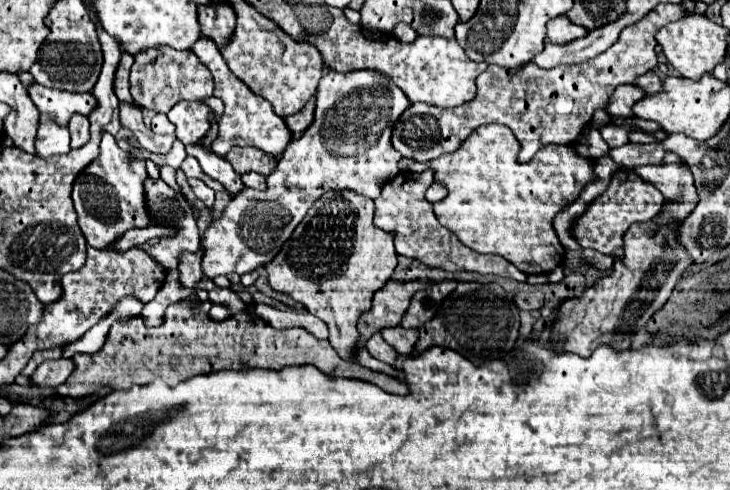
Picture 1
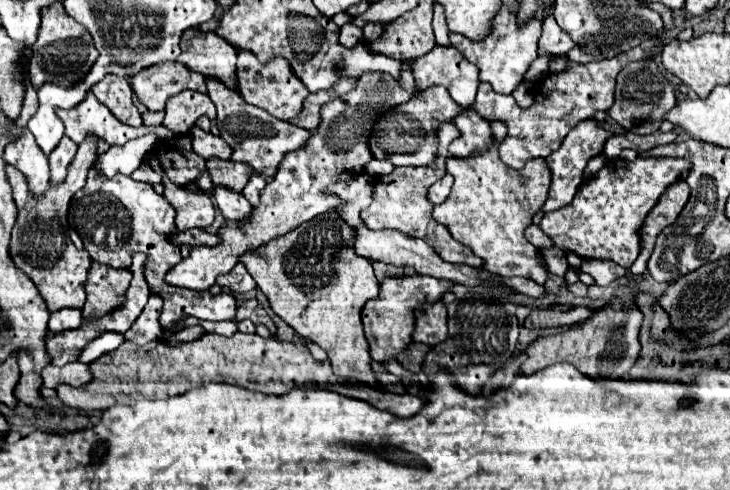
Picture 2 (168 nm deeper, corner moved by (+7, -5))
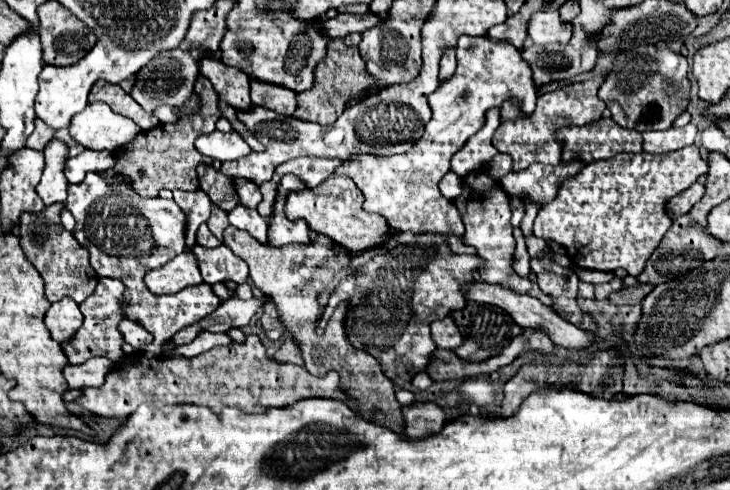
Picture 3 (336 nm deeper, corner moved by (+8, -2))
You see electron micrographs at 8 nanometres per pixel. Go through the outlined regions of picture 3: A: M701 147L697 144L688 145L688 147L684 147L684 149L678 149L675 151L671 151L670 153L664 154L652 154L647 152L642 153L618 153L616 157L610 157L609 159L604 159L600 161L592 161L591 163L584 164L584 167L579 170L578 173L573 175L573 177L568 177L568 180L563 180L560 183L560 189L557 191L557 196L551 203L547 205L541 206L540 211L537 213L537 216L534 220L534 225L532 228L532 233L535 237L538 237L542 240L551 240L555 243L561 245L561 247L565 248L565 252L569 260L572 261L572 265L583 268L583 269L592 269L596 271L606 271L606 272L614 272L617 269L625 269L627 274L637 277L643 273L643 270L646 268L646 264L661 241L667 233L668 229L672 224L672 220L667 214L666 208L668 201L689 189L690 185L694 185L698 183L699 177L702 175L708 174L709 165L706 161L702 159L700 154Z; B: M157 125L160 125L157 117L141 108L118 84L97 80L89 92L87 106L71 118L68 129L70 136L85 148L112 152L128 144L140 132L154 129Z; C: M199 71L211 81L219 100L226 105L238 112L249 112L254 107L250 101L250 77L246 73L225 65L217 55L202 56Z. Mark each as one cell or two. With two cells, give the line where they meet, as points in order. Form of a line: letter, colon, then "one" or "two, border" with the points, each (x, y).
A: one
B: two, border (88, 102), (104, 102), (115, 113), (129, 118), (141, 131)
C: one

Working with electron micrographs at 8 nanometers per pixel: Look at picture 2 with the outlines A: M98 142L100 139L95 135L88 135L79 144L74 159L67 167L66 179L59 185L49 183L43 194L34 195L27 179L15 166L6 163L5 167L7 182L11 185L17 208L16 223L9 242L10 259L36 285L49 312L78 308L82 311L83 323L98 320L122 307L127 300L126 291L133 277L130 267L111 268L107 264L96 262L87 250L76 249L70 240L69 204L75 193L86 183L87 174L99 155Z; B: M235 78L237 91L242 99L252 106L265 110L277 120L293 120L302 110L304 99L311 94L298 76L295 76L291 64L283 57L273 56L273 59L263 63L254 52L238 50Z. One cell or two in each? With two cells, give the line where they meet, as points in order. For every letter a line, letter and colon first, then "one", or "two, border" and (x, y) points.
A: two, border (91, 259), (82, 285), (85, 300), (81, 308)
B: one

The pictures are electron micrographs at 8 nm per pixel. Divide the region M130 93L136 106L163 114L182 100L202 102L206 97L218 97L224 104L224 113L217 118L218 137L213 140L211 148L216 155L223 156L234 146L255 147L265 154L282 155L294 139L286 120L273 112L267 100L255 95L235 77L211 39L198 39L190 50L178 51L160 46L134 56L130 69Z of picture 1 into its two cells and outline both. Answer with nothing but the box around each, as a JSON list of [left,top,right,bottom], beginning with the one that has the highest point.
[[191,38,294,156],[130,46,213,114]]

